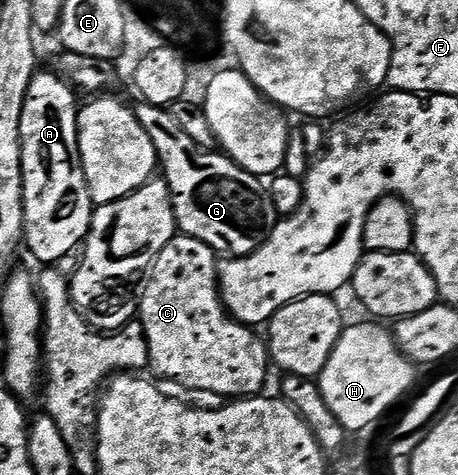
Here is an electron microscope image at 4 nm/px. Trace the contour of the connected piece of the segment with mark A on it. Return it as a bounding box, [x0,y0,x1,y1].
[22,71,94,262]

